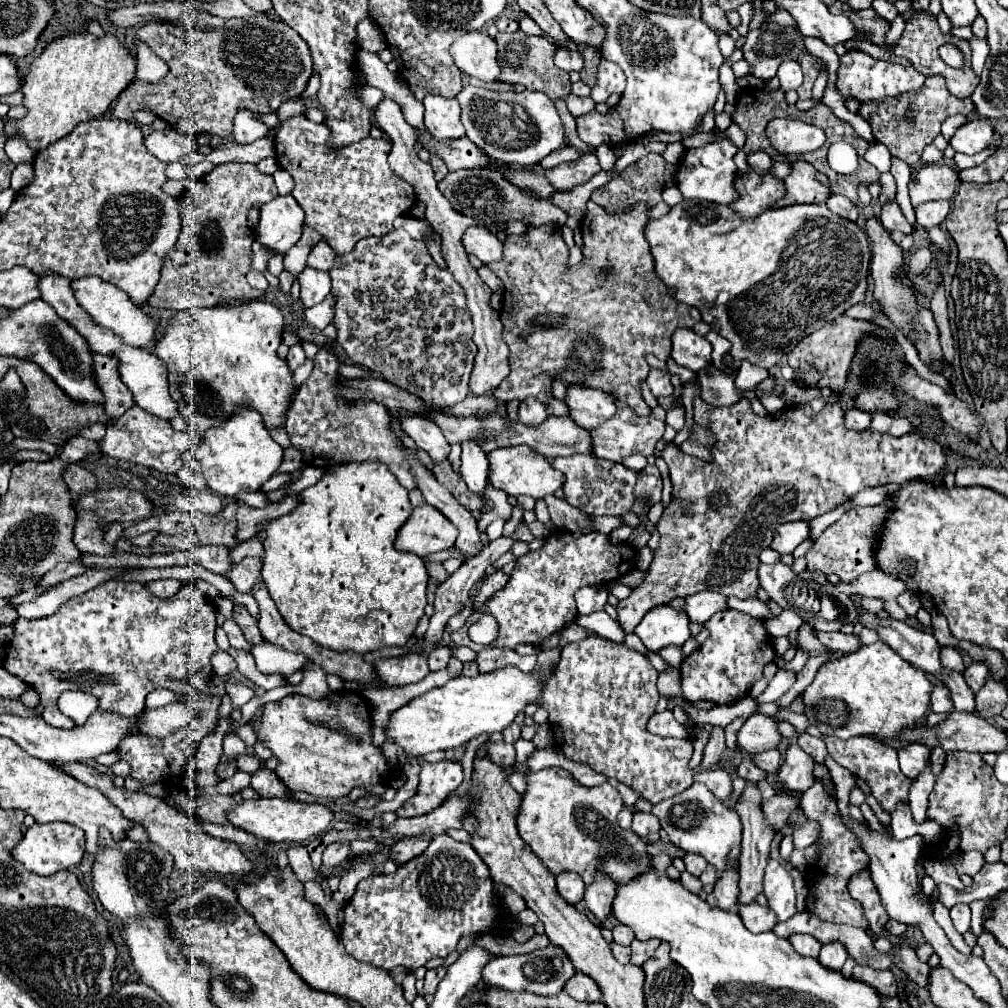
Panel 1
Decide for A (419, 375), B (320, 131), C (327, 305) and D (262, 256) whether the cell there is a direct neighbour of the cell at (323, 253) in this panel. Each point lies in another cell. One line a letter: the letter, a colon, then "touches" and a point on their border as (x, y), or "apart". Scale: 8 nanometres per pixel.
A: touches (334, 263)
B: touches (329, 246)
C: apart
D: apart

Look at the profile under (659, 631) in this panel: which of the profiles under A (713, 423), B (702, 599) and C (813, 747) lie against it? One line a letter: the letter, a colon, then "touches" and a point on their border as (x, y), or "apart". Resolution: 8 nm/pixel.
A: touches (647, 612)
B: touches (687, 615)
C: apart

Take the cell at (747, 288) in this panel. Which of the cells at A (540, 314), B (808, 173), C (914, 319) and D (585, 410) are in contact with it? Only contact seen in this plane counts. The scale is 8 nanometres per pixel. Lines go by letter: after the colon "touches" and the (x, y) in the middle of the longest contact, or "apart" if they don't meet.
A: touches (660, 279)
B: touches (799, 204)
C: touches (870, 249)
D: apart

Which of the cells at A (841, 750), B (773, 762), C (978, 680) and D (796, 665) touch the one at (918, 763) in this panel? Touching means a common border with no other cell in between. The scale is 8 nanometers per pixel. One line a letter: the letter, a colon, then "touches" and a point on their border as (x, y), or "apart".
A: touches (901, 769)
B: apart
C: apart
D: apart

